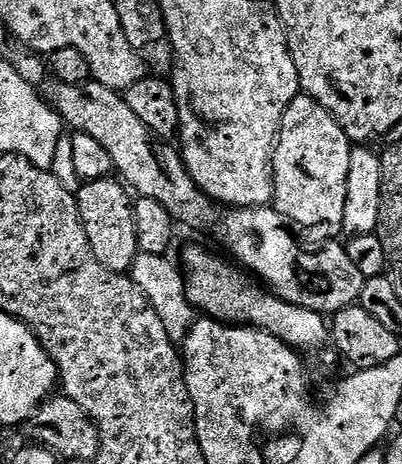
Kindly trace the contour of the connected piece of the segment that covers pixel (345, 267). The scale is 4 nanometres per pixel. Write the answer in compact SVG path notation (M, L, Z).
M49 78L43 96L70 129L95 138L95 142L111 154L116 175L138 197L146 196L159 202L178 225L186 224L197 232L213 232L214 238L230 252L228 255L242 269L253 271L270 293L322 314L354 307L360 301L367 277L359 274L351 258L347 258L344 243L329 240L326 244L309 244L304 248L285 229L287 221L276 208L230 208L210 200L185 169L180 151L169 145L172 143L155 138L153 131L139 122L135 110L127 106L122 93L96 82L62 84Z

